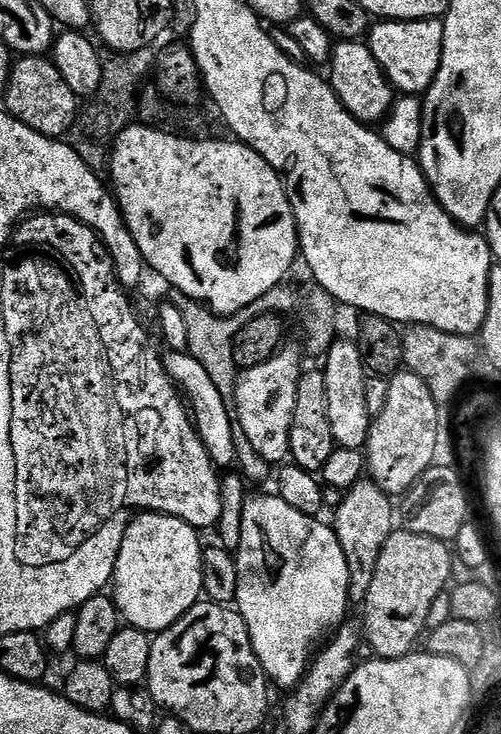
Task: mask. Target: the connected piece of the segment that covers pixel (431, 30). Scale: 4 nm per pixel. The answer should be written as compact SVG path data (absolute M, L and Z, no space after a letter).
M443 19L384 20L371 25L366 36L368 49L378 58L393 89L400 94L424 94L438 74L444 45Z

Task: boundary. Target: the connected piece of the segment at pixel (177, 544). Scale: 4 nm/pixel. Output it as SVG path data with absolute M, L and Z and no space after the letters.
M141 511L136 517L122 538L122 550L118 550L114 599L121 617L131 627L159 634L201 603L204 591L201 533L186 522L162 513Z

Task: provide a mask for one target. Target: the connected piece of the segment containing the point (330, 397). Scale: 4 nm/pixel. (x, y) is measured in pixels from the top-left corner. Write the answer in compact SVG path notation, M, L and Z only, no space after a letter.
M337 339L329 349L323 361L322 371L326 382L326 410L330 418L330 430L337 445L341 448L363 449L368 440L368 432L373 424L373 417L366 408L365 355L355 339Z

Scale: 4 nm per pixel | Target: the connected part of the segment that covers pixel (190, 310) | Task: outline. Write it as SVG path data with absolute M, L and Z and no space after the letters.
M284 281L273 289L266 291L260 298L250 302L249 306L242 307L239 312L232 316L217 316L211 308L184 296L178 291L173 291L170 296L170 302L186 318L186 334L188 335L188 352L206 369L206 374L214 381L214 387L218 394L226 402L226 410L230 414L233 422L238 421L238 410L236 409L236 382L238 379L238 369L234 362L234 334L242 330L247 323L254 319L271 314L285 314L294 302L294 288L289 281Z

